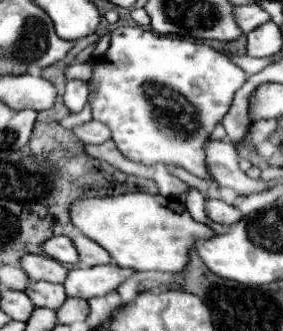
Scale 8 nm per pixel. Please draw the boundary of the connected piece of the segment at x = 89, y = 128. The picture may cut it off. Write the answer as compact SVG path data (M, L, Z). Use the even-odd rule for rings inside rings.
M91 120L91 122L83 124L83 126L73 128L73 132L75 132L85 144L103 144L103 142L111 140L111 130L107 130L105 124L95 122L95 120Z

